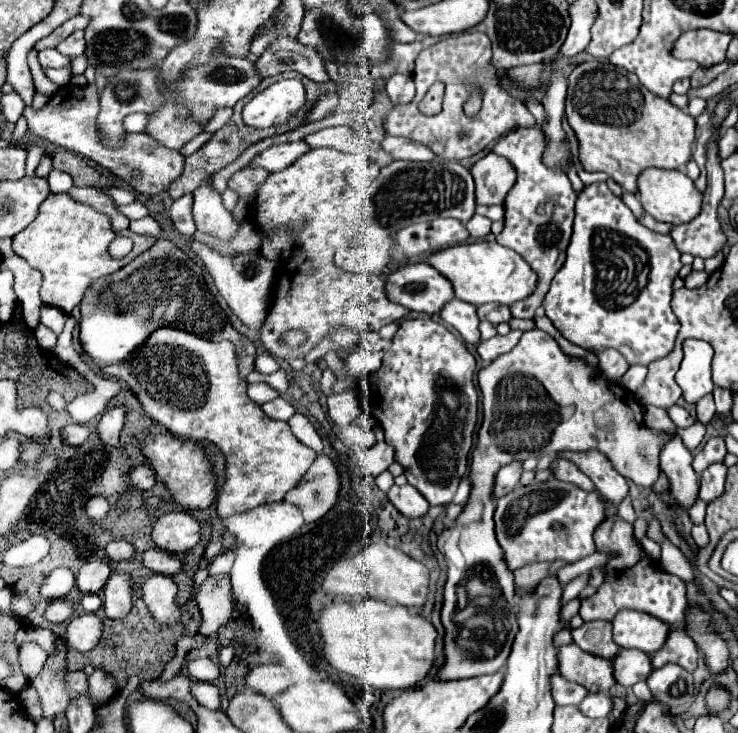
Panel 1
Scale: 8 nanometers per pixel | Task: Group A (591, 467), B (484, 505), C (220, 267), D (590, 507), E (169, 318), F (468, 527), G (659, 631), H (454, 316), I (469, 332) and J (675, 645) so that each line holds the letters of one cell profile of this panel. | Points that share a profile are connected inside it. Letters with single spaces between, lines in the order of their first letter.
A
B F
C
D
E
G
H I
J

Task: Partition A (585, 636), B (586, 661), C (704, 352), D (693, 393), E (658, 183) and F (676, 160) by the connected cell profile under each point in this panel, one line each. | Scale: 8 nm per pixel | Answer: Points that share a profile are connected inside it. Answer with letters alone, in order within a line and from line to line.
A
B
C D
E
F

